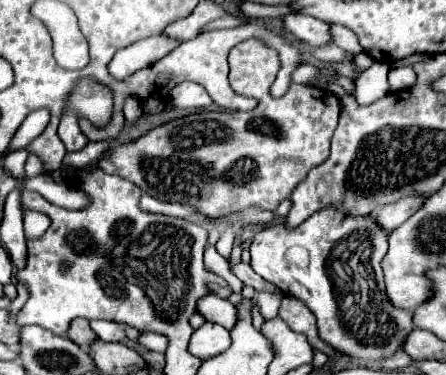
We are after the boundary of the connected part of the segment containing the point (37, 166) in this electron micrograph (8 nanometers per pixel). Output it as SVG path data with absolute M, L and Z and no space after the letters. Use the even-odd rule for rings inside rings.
M30 154L28 160L26 160L26 176L32 178L32 176L40 176L40 174L44 174L44 172L46 172L46 170L44 170L42 160L40 160L36 154Z

